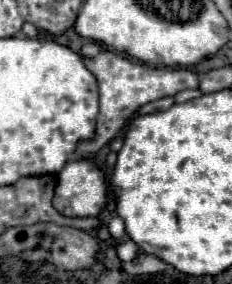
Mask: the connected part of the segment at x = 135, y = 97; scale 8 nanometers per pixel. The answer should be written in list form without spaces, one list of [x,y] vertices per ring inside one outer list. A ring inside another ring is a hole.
[[[103,50],[95,58],[85,58],[85,66],[95,74],[95,78],[99,82],[99,116],[97,116],[95,138],[77,144],[77,156],[81,156],[81,158],[95,154],[105,144],[109,144],[117,136],[117,132],[125,126],[125,122],[143,104],[165,98],[165,96],[175,96],[177,92],[187,90],[187,88],[199,88],[199,82],[201,82],[201,74],[195,70],[145,66],[143,62],[133,62],[131,58],[125,58],[111,50]]]

